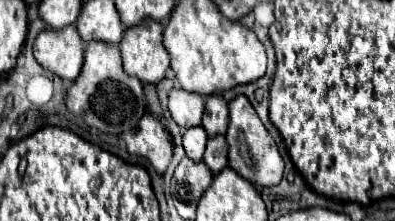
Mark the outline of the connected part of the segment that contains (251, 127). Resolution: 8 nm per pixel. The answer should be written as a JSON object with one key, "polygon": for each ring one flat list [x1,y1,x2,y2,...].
{"polygon":[[243,95,235,97,229,103,229,117,231,117,231,123,243,131,251,159,253,159,249,181,255,187,277,185,283,177,283,159,279,155,279,149,273,137,263,127,255,109,249,105,247,99,243,99]]}

